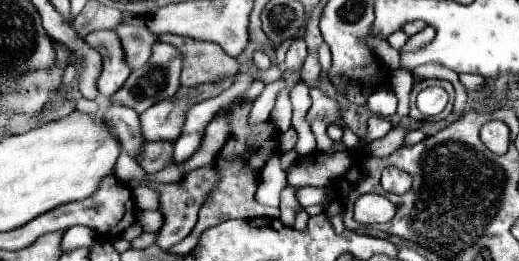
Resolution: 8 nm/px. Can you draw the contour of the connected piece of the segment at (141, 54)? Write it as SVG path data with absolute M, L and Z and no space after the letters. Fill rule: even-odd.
M122 24L116 28L116 34L122 40L126 62L130 64L132 70L146 64L148 58L152 56L152 46L156 42L160 42L160 38L156 34L152 34L146 24L142 24L142 26Z

